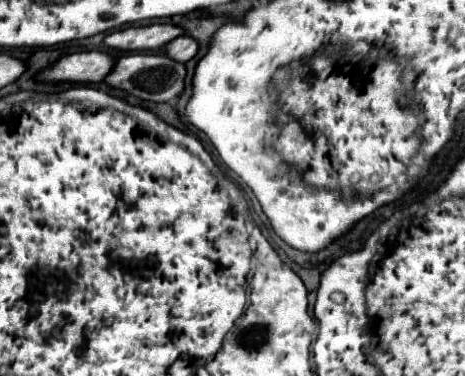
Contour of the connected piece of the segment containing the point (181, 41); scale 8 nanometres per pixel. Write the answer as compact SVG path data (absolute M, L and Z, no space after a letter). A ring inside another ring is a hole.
M177 36L175 40L167 42L167 44L163 46L163 50L165 50L165 56L169 54L171 60L187 62L187 60L191 60L191 58L197 54L199 46L197 46L197 42L195 42L193 38L189 38L189 36Z

